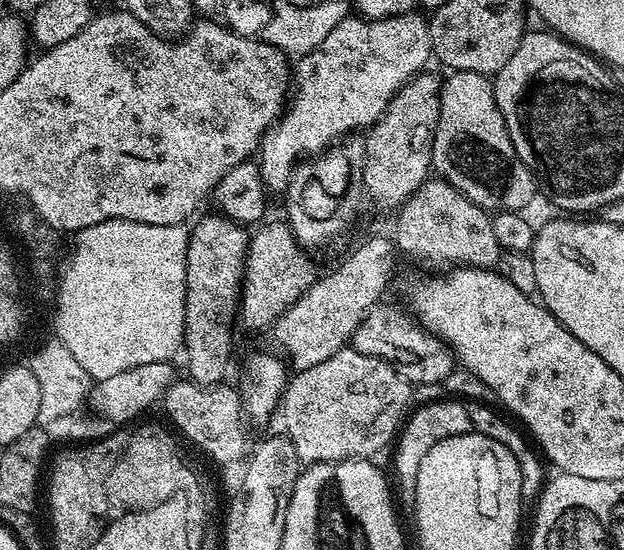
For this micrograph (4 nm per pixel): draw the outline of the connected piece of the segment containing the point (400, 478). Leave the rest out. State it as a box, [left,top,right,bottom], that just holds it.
[391,400,473,506]

